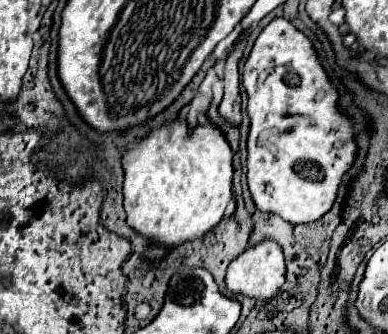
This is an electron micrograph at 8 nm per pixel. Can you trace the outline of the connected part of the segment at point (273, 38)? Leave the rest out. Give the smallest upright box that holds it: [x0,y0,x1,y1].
[242,18,358,224]

